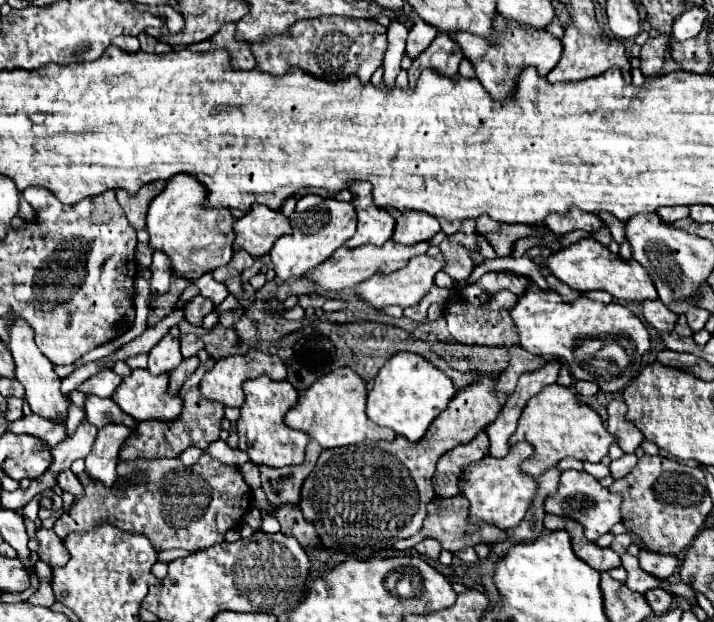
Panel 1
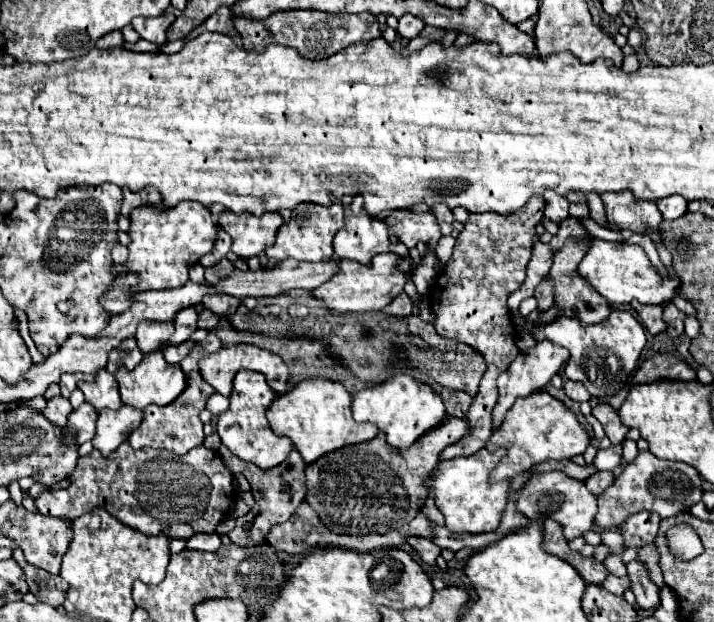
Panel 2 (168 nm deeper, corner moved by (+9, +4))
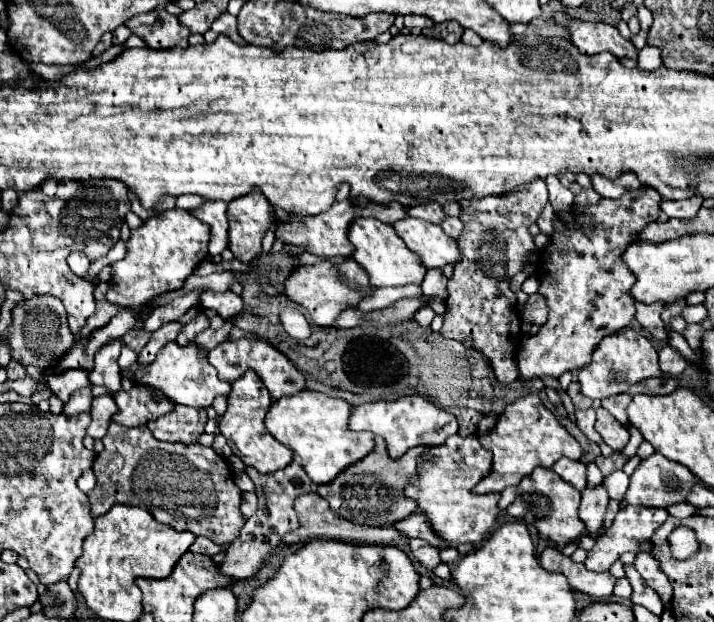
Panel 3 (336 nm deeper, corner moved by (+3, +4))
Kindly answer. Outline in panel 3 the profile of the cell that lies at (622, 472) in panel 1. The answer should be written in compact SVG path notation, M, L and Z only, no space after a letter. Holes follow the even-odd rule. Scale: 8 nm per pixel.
M603 485L595 489L585 489L581 493L581 505L579 505L579 519L587 525L587 531L595 533L603 525L603 515L609 503L609 495Z

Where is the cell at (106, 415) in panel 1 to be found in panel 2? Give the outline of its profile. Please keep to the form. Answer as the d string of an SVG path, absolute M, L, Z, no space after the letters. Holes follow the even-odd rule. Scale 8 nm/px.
M101 369L97 373L95 383L81 383L77 387L83 391L85 401L89 405L93 405L97 411L101 411L101 409L121 409L121 405L123 405L121 399L119 399L115 375L107 373L105 369Z

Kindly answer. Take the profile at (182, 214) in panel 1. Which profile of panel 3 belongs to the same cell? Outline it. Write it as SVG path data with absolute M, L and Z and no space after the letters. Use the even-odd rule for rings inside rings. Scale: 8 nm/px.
M174 208L149 217L143 227L131 231L131 239L125 243L125 259L111 265L113 279L109 281L109 291L105 293L107 301L143 315L155 297L183 287L185 279L195 271L195 267L207 259L207 243L209 225L195 219L189 211Z

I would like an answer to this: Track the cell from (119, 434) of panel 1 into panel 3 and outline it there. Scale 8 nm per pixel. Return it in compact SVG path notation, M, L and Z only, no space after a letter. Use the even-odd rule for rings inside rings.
M133 385L131 391L115 393L115 403L121 413L115 415L113 421L125 427L141 427L175 409L175 403L167 401L163 393L151 393L151 389L143 389L143 385Z

